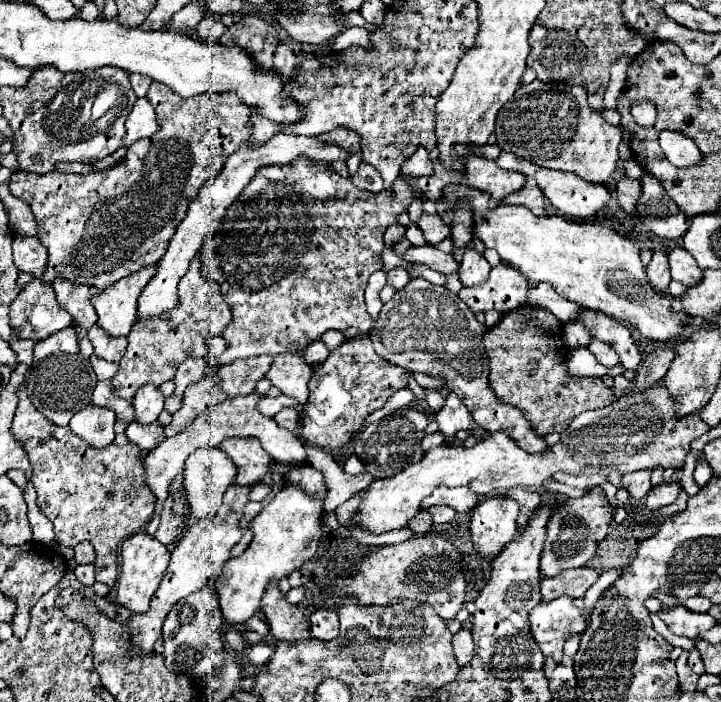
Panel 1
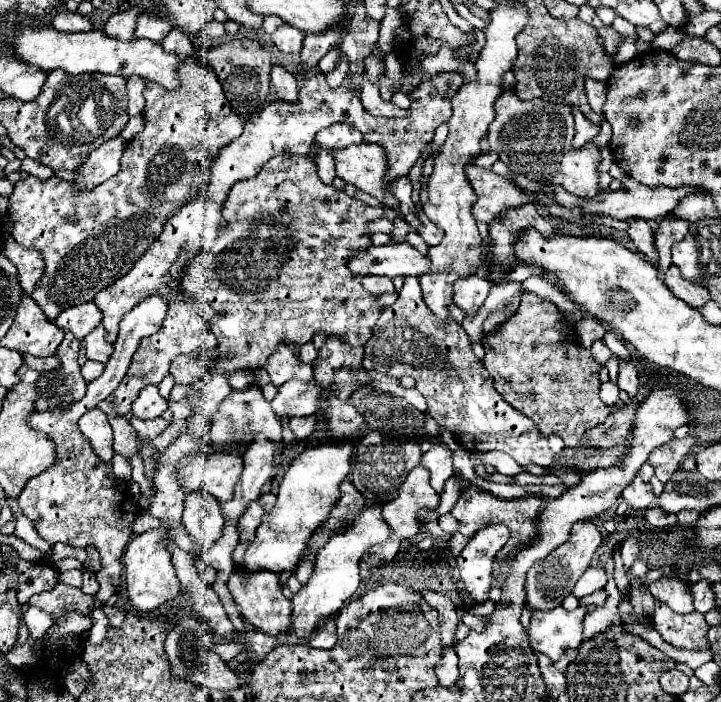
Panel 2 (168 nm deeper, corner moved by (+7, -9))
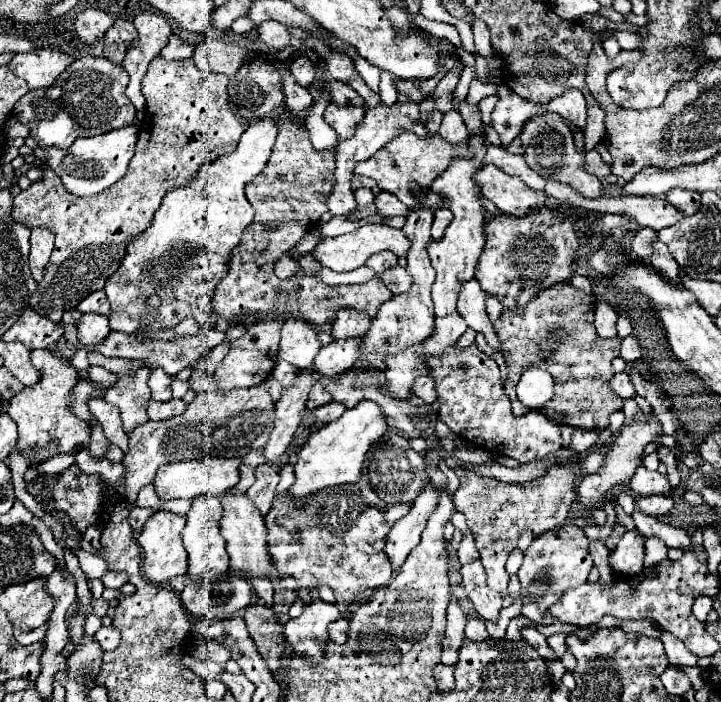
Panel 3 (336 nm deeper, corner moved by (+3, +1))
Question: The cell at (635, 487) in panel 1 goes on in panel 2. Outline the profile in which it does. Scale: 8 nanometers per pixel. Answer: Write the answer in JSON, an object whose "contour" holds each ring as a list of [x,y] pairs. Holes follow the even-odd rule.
{"contour":[[[635,476],[635,480],[621,492],[621,498],[633,506],[635,510],[645,510],[653,504],[653,492],[651,492],[651,484],[643,482],[641,476]]]}

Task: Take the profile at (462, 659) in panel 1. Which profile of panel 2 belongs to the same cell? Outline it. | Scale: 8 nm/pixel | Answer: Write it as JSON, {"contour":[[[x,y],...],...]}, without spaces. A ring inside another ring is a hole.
{"contour":[[[455,644],[445,646],[443,658],[435,666],[435,674],[437,674],[441,686],[453,686],[457,682],[457,678],[459,678],[459,666],[457,666],[457,662],[459,662],[459,658],[455,654]]]}

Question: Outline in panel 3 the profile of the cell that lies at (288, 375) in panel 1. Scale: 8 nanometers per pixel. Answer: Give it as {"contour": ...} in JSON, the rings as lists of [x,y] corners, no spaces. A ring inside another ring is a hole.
{"contour":[[[293,316],[285,320],[277,358],[285,360],[297,368],[307,368],[307,366],[311,366],[311,362],[319,350],[321,350],[321,342],[311,324],[307,324],[301,318],[293,318]]]}

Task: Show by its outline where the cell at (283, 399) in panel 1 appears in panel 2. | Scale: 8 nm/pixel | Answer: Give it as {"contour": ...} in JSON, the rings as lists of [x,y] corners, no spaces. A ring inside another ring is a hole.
{"contour":[[[285,382],[271,400],[271,408],[277,416],[311,416],[319,410],[319,390],[313,382]]]}

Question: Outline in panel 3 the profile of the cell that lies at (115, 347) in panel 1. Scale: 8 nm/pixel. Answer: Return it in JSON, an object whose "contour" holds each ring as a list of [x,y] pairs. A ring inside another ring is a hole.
{"contour":[[[83,314],[81,320],[77,320],[75,328],[77,328],[77,338],[83,344],[99,344],[111,332],[109,320],[101,314]]]}

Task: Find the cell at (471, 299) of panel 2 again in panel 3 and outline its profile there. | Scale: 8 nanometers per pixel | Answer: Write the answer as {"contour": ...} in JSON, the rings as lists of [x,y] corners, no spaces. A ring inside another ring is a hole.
{"contour":[[[469,280],[469,282],[463,286],[461,294],[459,294],[457,312],[459,312],[459,316],[465,320],[465,324],[467,324],[471,330],[475,330],[475,332],[479,332],[479,334],[485,336],[487,344],[489,344],[495,352],[499,352],[501,356],[505,356],[505,350],[503,350],[503,346],[501,346],[501,340],[499,340],[497,332],[493,330],[493,324],[491,324],[489,316],[485,314],[485,300],[487,300],[487,294],[485,294],[483,288],[477,284],[477,280]]]}

